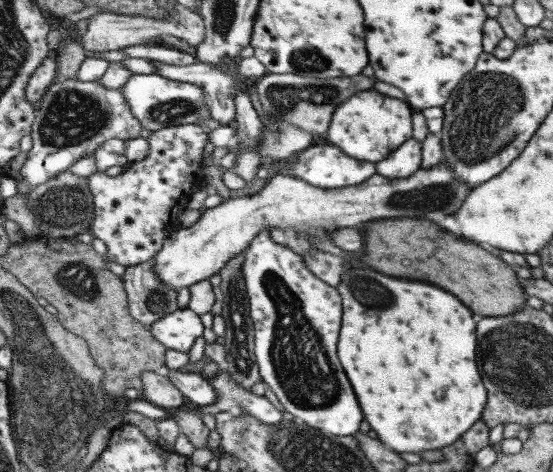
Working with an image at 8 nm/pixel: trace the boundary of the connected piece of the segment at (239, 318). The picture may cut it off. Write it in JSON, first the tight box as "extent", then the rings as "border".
{"extent":[218,251,260,392],"border":[[[245,251],[227,261],[223,270],[219,271],[218,274],[221,276],[219,288],[221,294],[223,294],[220,316],[225,322],[223,336],[225,362],[222,368],[229,373],[229,377],[231,377],[236,384],[239,384],[245,391],[249,392],[251,385],[260,381],[260,378],[254,357],[254,329],[252,319],[249,315],[249,299],[247,298],[247,292],[245,292],[243,274],[241,274],[243,259],[245,259]]]}

